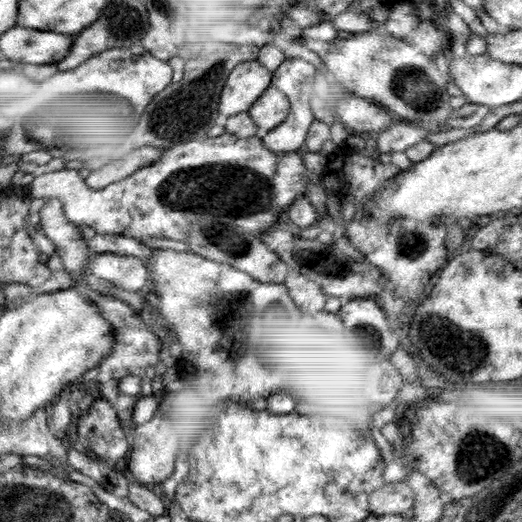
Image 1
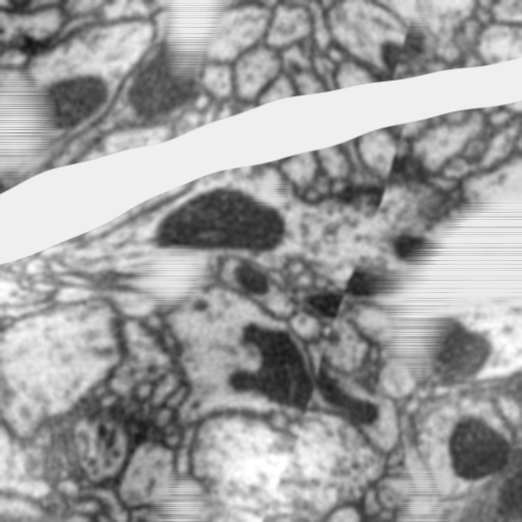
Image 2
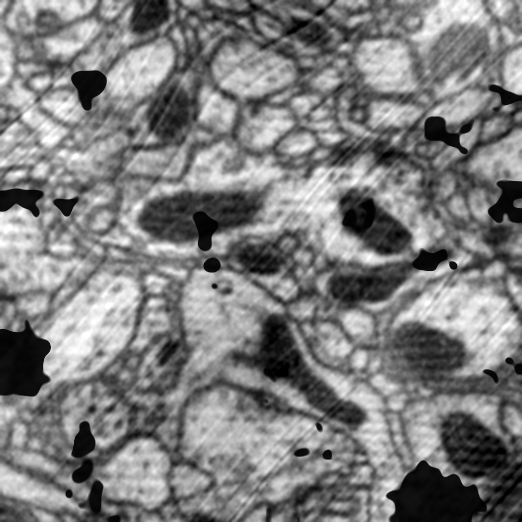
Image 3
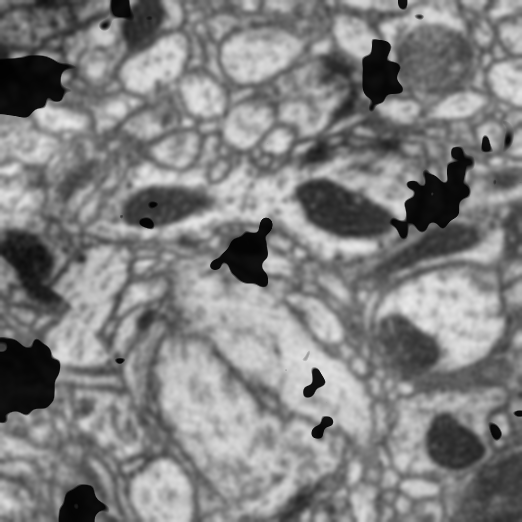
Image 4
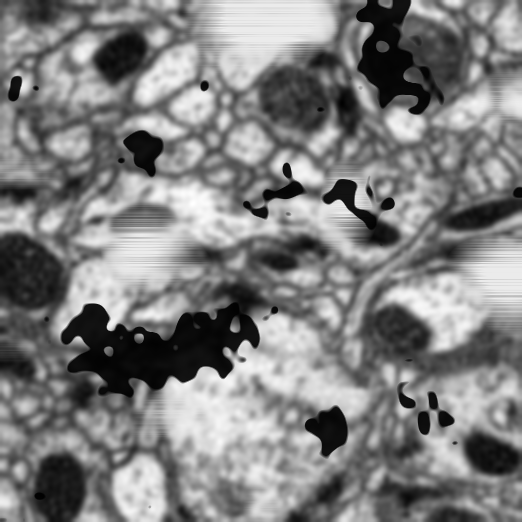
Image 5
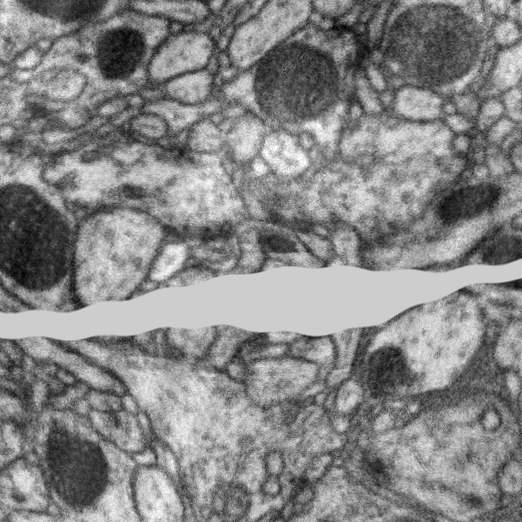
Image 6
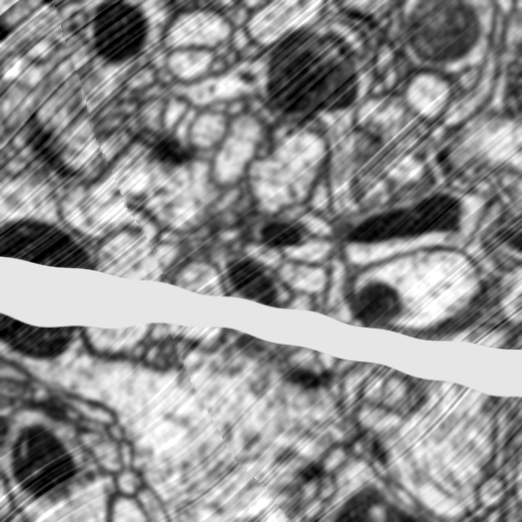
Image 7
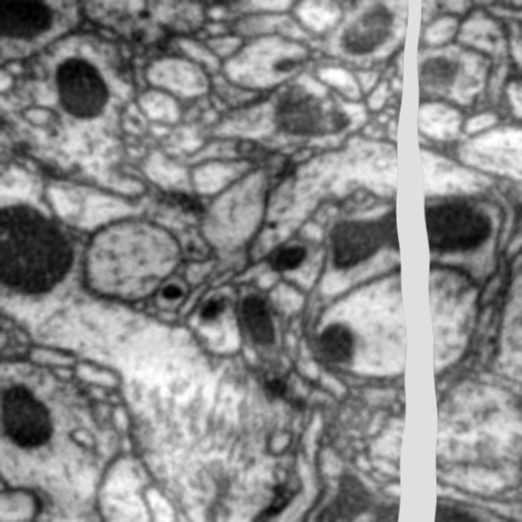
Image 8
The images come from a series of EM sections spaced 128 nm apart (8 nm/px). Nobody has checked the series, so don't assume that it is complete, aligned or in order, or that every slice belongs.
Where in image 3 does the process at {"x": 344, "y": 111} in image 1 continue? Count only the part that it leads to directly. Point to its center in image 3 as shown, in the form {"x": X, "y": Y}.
{"x": 383, "y": 113}

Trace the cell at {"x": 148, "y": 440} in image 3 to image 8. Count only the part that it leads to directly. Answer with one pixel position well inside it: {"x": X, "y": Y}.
{"x": 125, "y": 510}

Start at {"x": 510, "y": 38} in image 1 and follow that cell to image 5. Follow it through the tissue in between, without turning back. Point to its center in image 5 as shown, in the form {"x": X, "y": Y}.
{"x": 516, "y": 30}

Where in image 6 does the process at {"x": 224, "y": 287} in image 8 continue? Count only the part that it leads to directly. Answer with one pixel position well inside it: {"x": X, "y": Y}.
{"x": 191, "y": 337}

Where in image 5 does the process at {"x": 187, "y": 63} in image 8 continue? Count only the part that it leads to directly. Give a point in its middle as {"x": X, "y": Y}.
{"x": 179, "y": 65}

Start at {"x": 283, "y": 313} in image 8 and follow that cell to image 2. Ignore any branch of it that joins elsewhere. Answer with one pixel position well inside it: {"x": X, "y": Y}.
{"x": 342, "y": 346}

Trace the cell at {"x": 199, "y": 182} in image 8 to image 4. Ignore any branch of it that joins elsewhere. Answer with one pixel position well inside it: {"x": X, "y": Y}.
{"x": 183, "y": 149}

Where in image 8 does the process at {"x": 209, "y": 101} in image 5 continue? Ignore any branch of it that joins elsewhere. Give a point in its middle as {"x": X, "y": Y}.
{"x": 161, "y": 107}

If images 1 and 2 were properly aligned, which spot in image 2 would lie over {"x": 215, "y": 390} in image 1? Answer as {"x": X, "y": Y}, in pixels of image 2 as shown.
{"x": 217, "y": 405}

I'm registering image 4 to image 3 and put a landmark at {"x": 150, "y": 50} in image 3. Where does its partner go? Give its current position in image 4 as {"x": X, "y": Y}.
{"x": 154, "y": 45}

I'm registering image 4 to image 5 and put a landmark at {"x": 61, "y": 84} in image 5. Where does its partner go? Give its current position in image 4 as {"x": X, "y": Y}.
{"x": 79, "y": 66}

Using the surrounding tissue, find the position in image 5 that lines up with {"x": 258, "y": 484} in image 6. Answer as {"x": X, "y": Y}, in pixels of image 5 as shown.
{"x": 267, "y": 484}

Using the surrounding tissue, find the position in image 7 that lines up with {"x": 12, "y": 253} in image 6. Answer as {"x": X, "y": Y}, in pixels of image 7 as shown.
{"x": 22, "y": 334}

